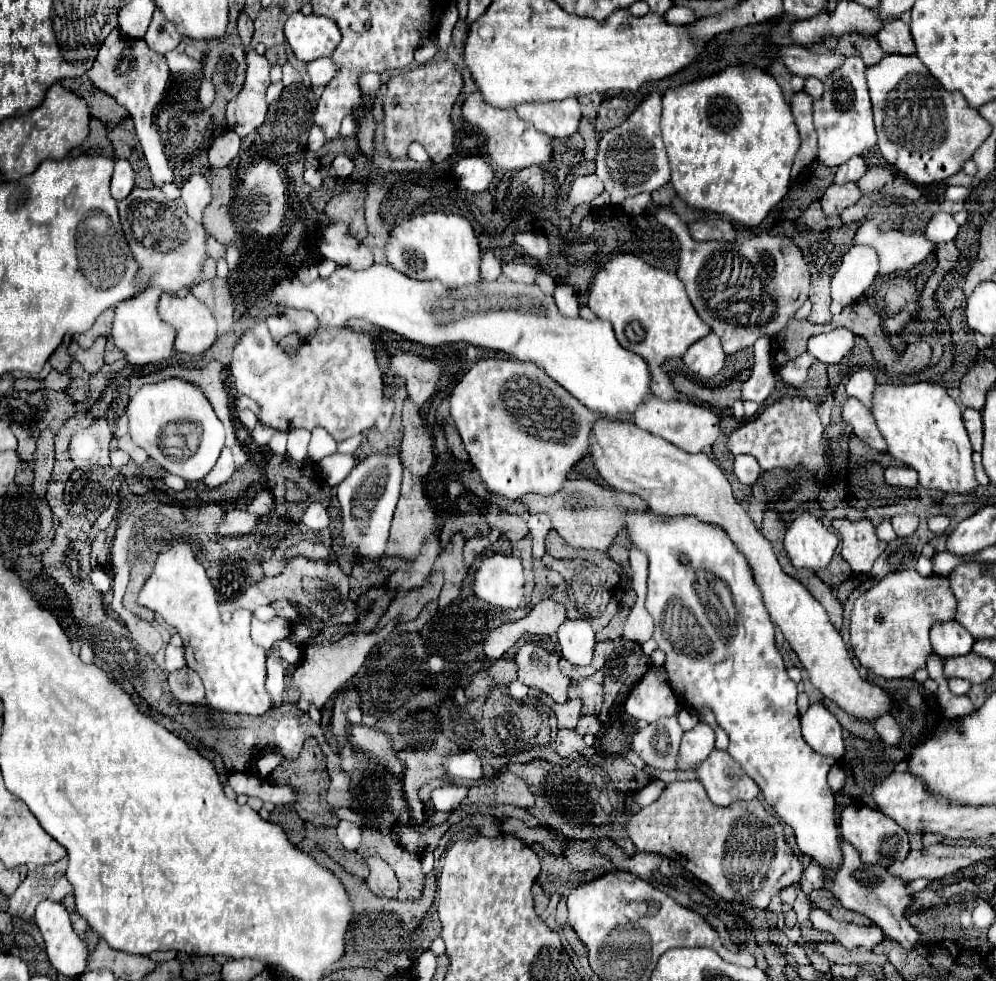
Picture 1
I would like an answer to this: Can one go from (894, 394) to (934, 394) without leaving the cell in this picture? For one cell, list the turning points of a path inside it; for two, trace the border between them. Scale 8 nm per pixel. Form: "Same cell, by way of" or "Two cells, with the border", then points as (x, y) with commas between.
Same cell, by way of (914, 408)

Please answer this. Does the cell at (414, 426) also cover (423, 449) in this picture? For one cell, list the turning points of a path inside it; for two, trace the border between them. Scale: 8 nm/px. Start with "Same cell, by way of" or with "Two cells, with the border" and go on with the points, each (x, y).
Same cell, by way of (413, 440)

